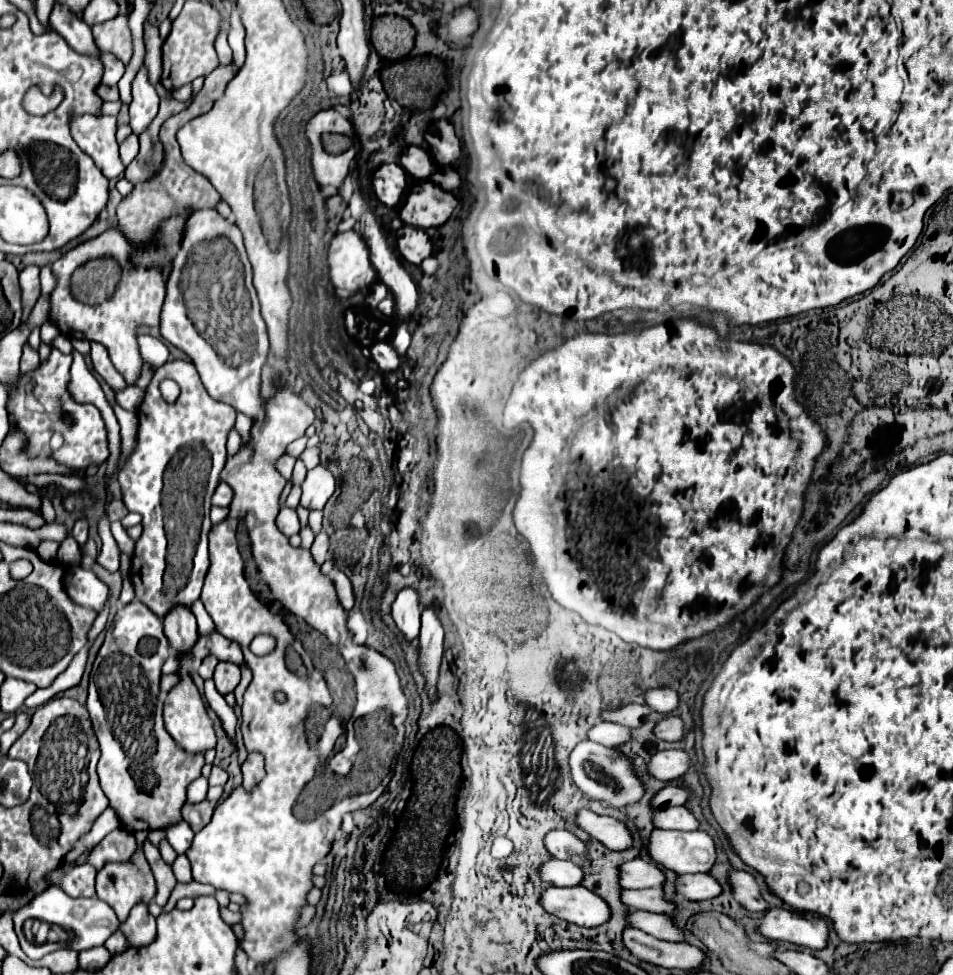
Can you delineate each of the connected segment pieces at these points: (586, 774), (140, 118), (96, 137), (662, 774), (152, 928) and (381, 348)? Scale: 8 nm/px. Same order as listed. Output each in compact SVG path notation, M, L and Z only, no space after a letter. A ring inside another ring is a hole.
M584 740L580 742L572 754L570 754L570 770L572 770L572 780L574 784L590 798L590 800L598 800L604 802L610 808L628 808L636 802L642 800L642 796L646 794L646 786L644 782L636 776L634 766L630 762L630 758L626 758L620 750L614 748L606 748L600 746L592 740Z
M142 64L132 82L130 102L130 128L134 134L142 134L158 114L158 94L148 80L148 68Z
M84 114L74 118L72 136L76 144L92 156L96 166L106 178L120 178L126 166L118 158L118 140L116 140L117 118L101 115L95 117Z
M664 750L656 752L650 760L650 774L658 780L678 780L682 778L690 768L690 756L684 750Z
M138 902L132 910L128 920L122 924L124 934L132 938L132 946L148 946L156 938L156 920L148 912L148 904Z
M378 342L372 346L372 360L382 372L394 372L406 364L406 354L398 354L390 342Z

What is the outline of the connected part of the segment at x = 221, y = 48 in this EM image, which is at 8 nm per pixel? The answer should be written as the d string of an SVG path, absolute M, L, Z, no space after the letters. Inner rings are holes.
M220 31L215 41L215 49L220 64L226 65L232 63L232 50L228 44L226 31Z

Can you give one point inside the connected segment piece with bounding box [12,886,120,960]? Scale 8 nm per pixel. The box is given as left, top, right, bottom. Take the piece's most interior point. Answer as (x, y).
(88, 922)

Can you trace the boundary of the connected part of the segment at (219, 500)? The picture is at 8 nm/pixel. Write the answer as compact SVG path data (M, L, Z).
M220 480L214 494L212 494L212 504L214 506L228 506L230 500L232 500L232 488Z

